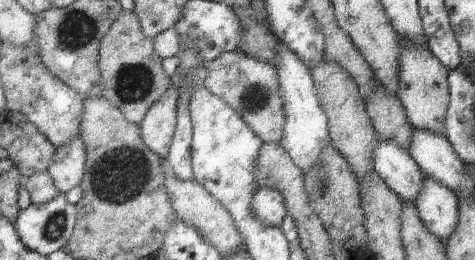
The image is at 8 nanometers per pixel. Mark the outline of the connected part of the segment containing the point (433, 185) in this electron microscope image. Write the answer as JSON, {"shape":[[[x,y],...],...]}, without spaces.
{"shape":[[[425,176],[416,206],[426,230],[445,243],[459,223],[457,196],[441,182]]]}

